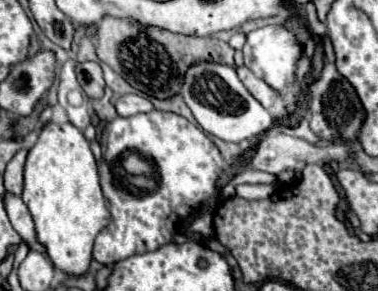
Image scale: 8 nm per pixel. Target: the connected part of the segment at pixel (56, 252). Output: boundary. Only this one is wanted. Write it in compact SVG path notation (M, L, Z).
M45 123L25 161L23 203L35 221L37 237L47 247L55 269L67 275L87 273L95 237L109 225L109 211L99 187L97 163L83 131L73 123Z

